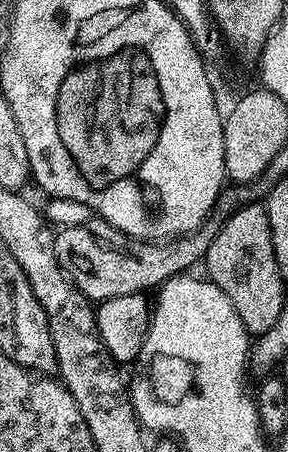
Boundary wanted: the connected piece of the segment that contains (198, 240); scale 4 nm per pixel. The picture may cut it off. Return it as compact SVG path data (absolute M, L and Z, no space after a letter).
M89 219L86 223L60 229L55 234L54 251L57 262L63 269L65 276L75 286L76 290L92 303L99 303L106 299L114 299L131 293L144 293L148 289L157 287L169 281L172 277L178 277L189 272L191 265L199 266L208 254L210 243L214 239L218 225L215 220L209 219L194 233L186 233L182 237L169 239L163 243L154 241L135 241L127 237L122 231L118 231L110 223L99 219Z

